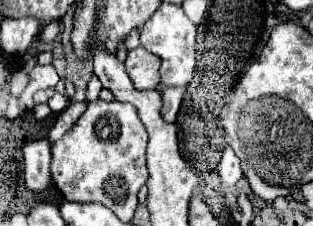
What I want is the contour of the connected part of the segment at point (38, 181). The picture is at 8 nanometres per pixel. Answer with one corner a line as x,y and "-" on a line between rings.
48,140
28,142
24,152
24,184
32,192
44,192
52,186
50,178
50,144

